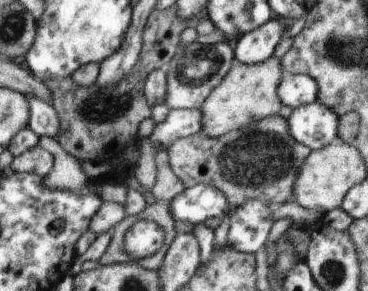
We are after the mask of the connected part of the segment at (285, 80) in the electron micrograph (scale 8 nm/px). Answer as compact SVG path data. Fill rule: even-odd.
M285 72L278 85L278 98L293 109L315 103L318 100L318 84L311 76Z

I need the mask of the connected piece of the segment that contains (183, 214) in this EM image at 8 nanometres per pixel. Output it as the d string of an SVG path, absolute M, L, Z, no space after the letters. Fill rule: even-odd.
M196 185L177 194L170 204L172 218L186 224L197 225L208 218L224 218L230 206L226 196L208 186Z

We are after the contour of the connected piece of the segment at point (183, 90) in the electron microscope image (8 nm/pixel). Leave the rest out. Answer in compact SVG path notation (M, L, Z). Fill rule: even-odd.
M226 41L214 44L187 43L182 50L178 50L178 54L173 58L172 64L165 68L167 71L168 84L168 86L166 86L165 104L172 110L201 108L226 77L226 72L228 72L230 66L232 66L232 60L234 60L234 52L232 52L232 48L226 44Z

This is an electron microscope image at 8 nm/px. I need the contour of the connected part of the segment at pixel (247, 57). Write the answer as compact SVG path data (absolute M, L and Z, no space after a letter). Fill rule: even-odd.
M271 18L256 30L246 32L235 42L239 62L252 65L268 60L285 34L280 22Z

